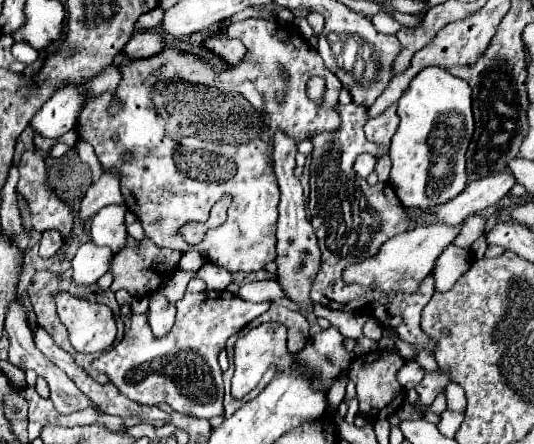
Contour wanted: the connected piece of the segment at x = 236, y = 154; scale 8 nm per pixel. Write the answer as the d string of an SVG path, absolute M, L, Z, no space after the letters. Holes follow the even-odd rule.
M248 18L244 22L236 22L236 24L230 24L228 28L228 36L232 38L240 38L244 42L244 46L248 48L248 60L244 60L244 64L238 64L236 68L228 66L226 70L218 72L214 70L208 62L204 62L202 58L190 54L190 52L178 52L174 48L162 52L162 54L156 54L156 56L150 56L150 58L144 58L144 60L134 60L132 64L124 64L122 68L122 82L120 82L120 88L116 90L116 98L122 102L122 108L120 112L116 114L110 114L110 104L112 104L112 96L100 96L100 100L88 100L88 104L84 106L84 112L80 114L80 120L76 122L76 130L78 130L78 136L80 140L86 140L94 146L96 150L96 156L98 160L102 162L104 168L108 170L116 170L120 172L120 184L122 184L122 196L128 204L128 210L134 212L138 216L138 220L142 222L142 228L146 232L146 236L158 246L158 248L172 248L172 250L180 250L180 252L188 252L188 250L198 250L204 258L210 258L208 262L212 264L226 268L230 272L256 272L256 270L262 270L266 262L274 260L276 258L276 204L280 200L280 190L278 190L278 184L276 184L276 176L272 172L272 132L276 128L284 128L284 132L288 132L290 136L296 136L298 142L306 140L312 136L312 132L334 132L338 126L340 126L340 116L336 116L336 104L338 104L338 94L340 94L340 80L324 66L324 62L320 60L320 54L318 52L312 52L312 48L308 48L308 42L300 36L300 32L290 24L278 24L278 22L272 22L272 20L256 20L256 18ZM312 76L320 76L326 80L326 98L316 104L308 98L306 94L306 82L312 78ZM124 152L130 152L130 160L122 160L122 154ZM224 194L230 194L232 196L232 202L230 202L230 210L228 210L228 220L226 224L222 224L220 228L216 230L208 230L204 240L198 242L198 244L186 244L184 238L180 236L180 228L188 222L206 222L208 220L208 214L210 214L210 208L224 196Z

